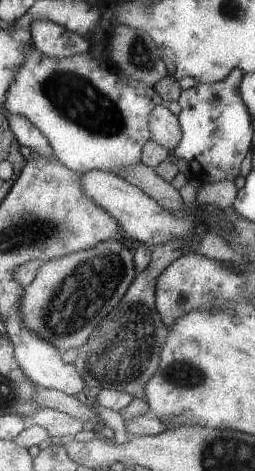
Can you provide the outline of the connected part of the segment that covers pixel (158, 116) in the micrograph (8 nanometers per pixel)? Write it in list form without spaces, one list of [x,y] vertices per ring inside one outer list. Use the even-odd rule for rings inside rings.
[[[165,105],[155,106],[149,115],[149,128],[155,142],[173,152],[182,137],[182,128],[178,115],[173,114]]]

